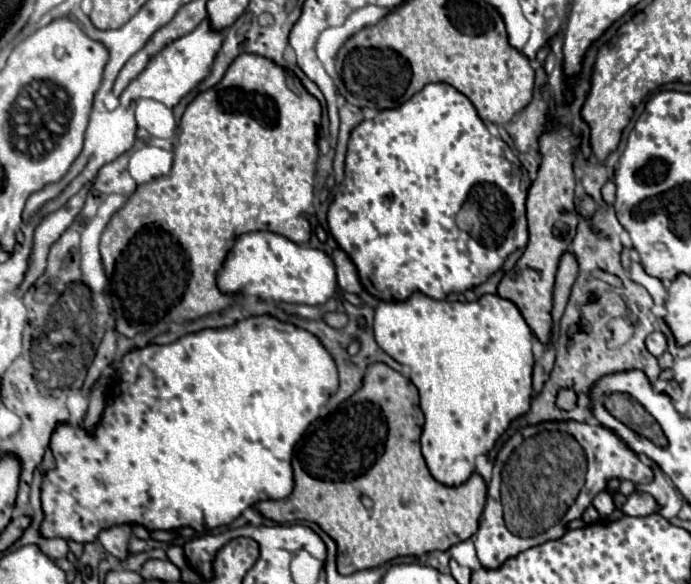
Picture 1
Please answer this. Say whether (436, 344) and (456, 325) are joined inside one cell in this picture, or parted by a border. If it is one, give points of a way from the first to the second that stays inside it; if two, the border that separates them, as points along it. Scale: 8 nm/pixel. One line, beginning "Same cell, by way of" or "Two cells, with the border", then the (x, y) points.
Same cell, by way of (447, 338)

